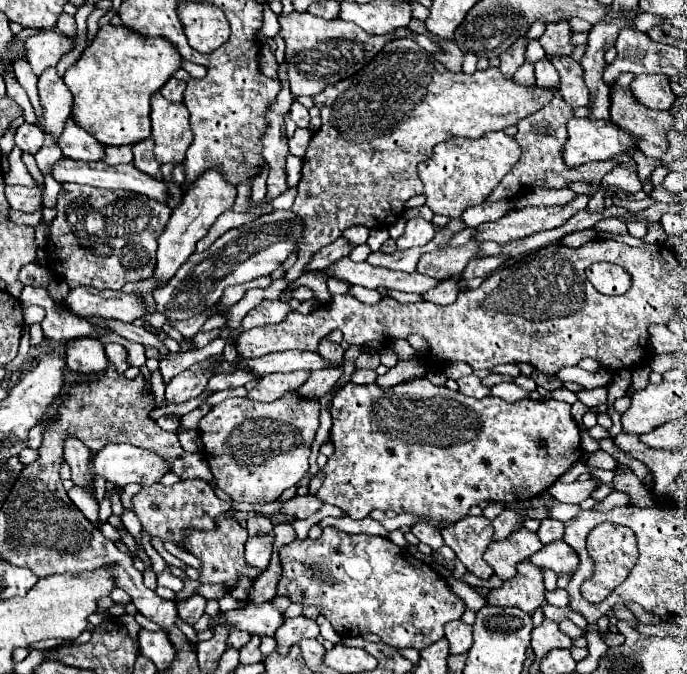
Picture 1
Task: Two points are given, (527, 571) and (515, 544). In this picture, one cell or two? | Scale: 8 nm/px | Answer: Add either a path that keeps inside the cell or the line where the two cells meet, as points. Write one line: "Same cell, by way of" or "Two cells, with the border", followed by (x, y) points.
Two cells, with the border (503, 581), (513, 579), (514, 575), (517, 575), (517, 566), (521, 562), (524, 562), (525, 560), (529, 559)

